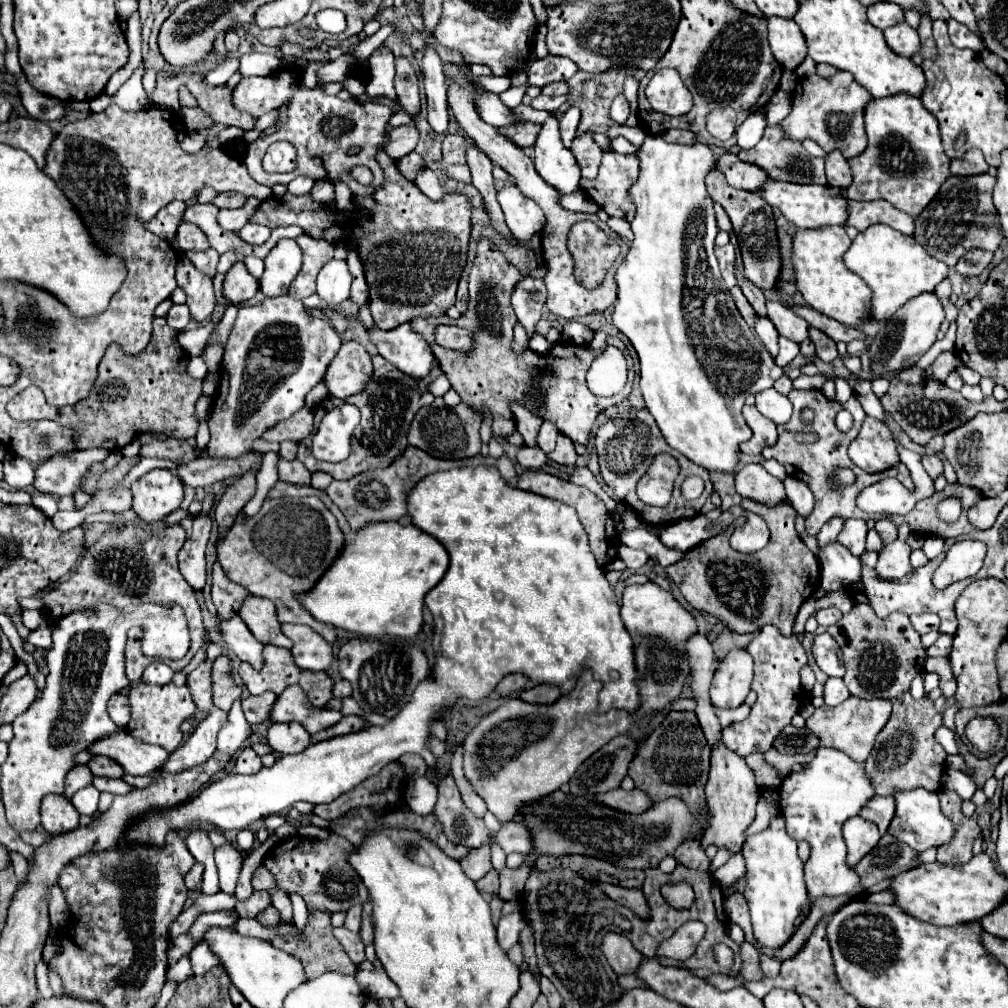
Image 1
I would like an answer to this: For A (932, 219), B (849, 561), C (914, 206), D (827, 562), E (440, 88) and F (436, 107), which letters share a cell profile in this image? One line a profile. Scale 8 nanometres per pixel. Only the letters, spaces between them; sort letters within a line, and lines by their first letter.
A
B D
C
E F

